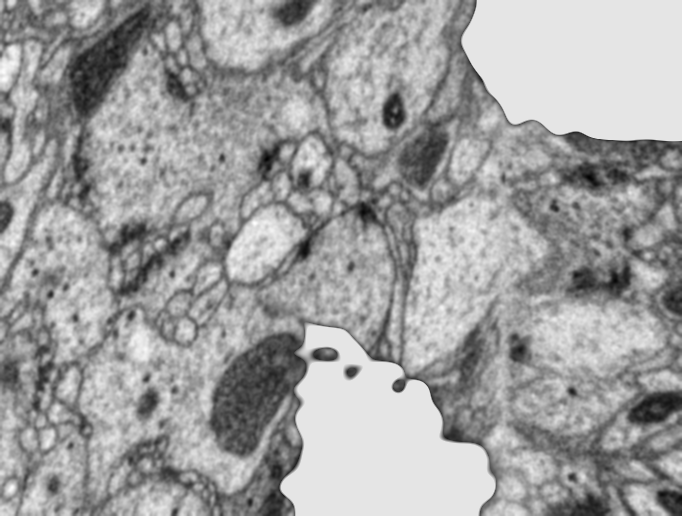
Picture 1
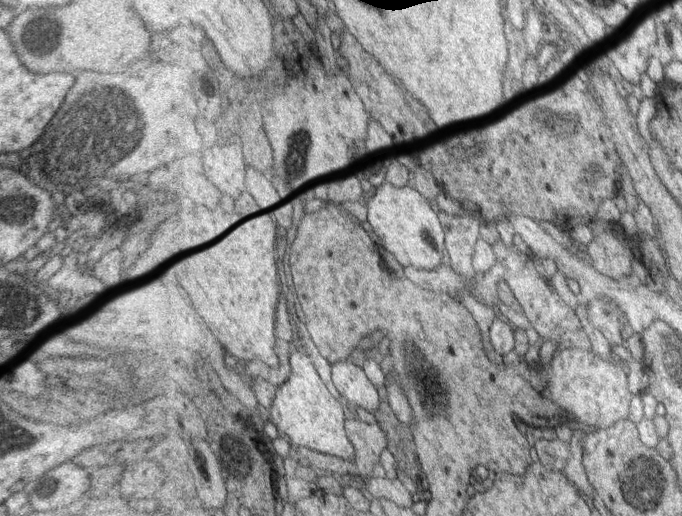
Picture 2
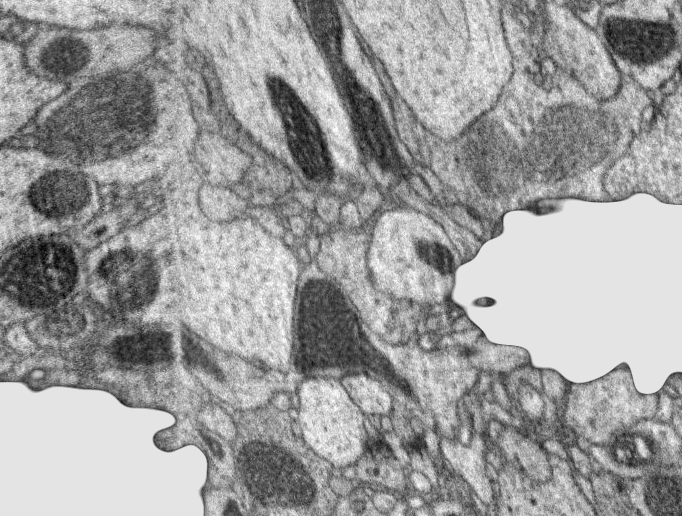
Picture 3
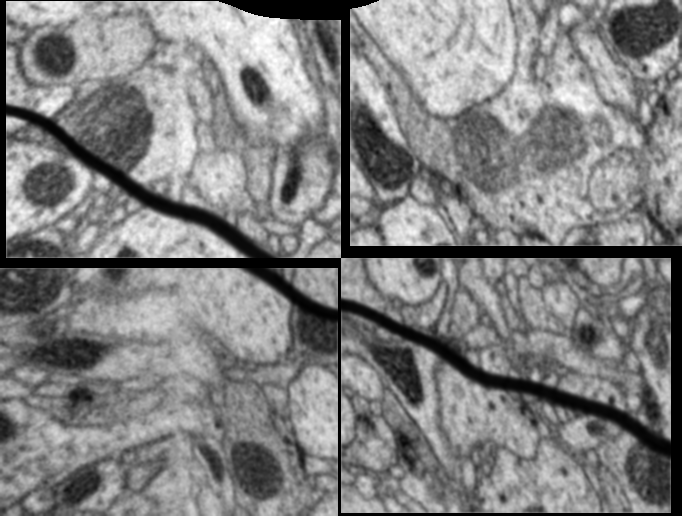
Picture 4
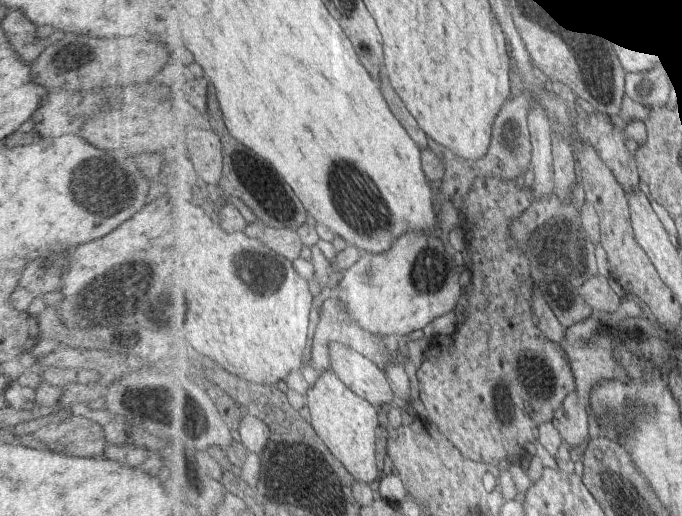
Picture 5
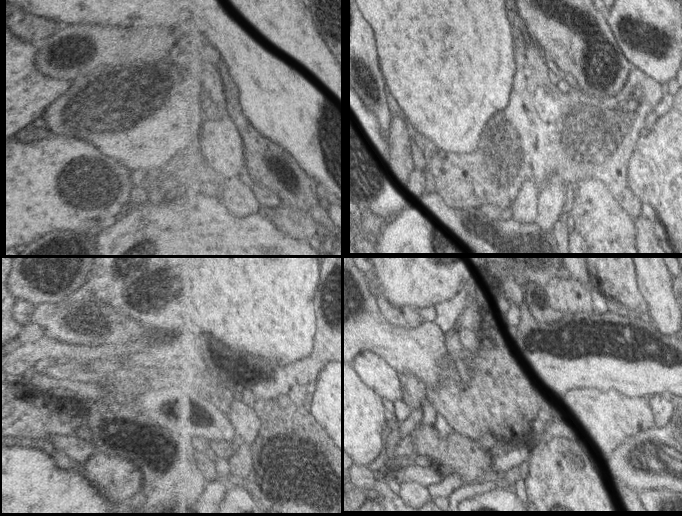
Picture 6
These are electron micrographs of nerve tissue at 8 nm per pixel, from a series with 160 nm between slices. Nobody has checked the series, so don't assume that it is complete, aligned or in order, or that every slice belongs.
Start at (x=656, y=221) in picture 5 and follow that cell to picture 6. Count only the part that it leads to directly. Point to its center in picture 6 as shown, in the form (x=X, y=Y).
(x=654, y=279)

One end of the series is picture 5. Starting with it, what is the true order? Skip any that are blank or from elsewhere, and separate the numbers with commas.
5, 6, 3, 4, 2, 1

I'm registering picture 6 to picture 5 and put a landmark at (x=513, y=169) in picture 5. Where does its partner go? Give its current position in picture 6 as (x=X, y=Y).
(x=512, y=170)

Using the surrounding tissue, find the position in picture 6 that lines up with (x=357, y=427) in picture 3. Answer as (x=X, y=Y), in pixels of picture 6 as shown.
(x=367, y=416)

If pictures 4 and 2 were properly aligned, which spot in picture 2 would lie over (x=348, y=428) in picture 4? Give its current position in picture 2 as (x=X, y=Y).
(x=349, y=437)

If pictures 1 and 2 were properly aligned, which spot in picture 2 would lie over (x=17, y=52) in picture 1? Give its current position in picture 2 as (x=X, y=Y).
(x=652, y=30)

